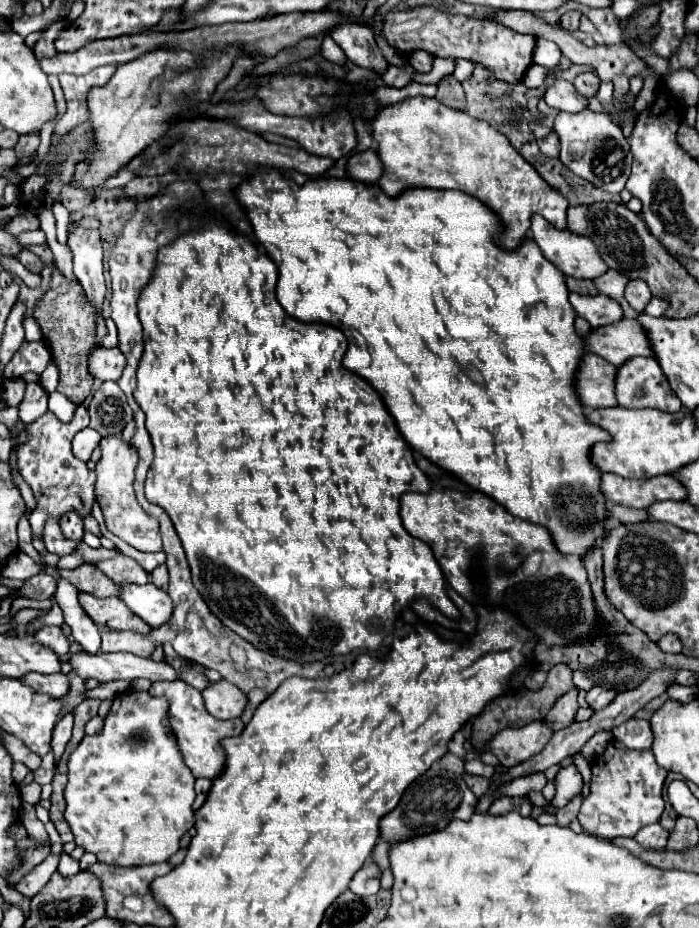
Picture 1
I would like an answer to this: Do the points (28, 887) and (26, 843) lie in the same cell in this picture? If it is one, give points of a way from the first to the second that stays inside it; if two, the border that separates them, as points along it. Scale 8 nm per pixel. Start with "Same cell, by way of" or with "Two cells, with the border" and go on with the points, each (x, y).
Two cells, with the border (15, 887), (15, 884), (27, 872), (41, 864), (52, 853)

